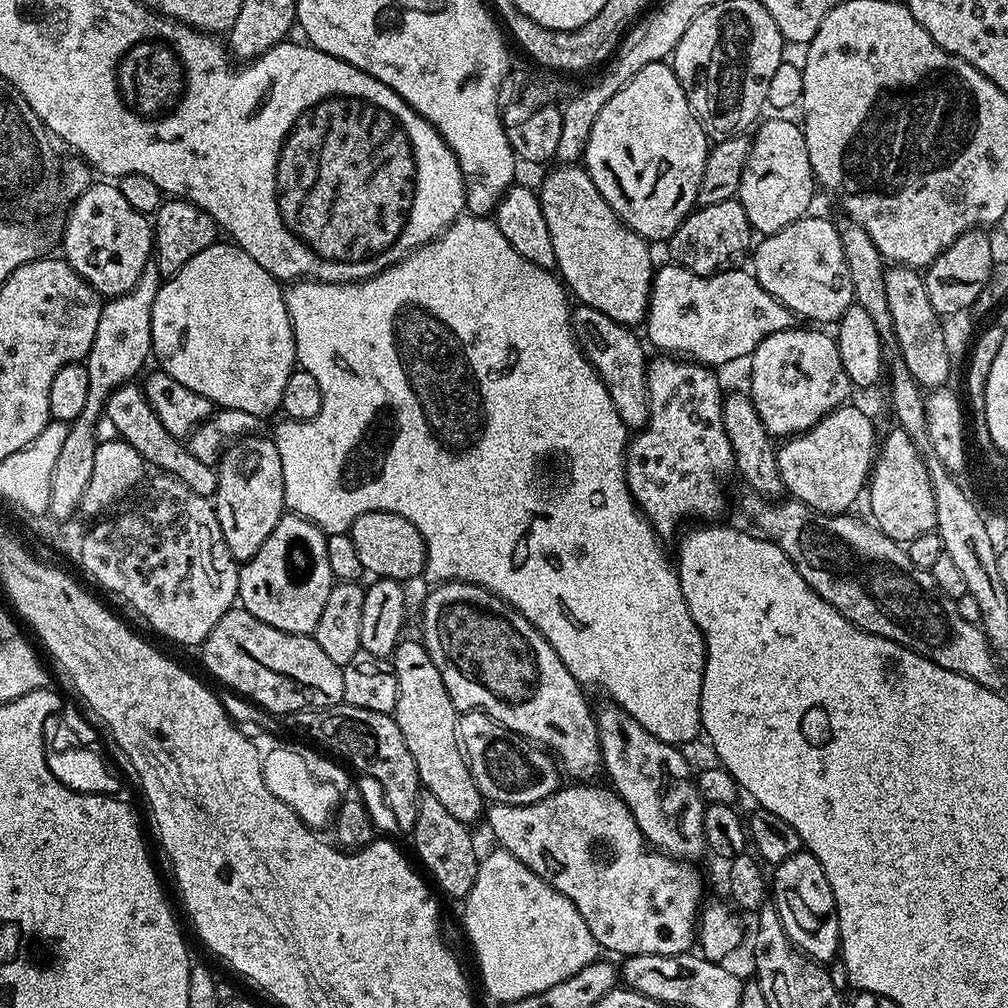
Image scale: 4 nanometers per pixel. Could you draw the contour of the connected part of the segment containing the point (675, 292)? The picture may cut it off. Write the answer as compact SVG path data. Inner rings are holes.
M665 263L665 268L657 267L652 278L652 293L648 299L647 343L660 348L661 353L675 354L697 364L732 364L735 360L751 357L752 351L770 334L778 334L787 328L795 328L798 317L791 312L774 294L770 294L748 270L719 272L713 276L699 276L686 270L681 264Z

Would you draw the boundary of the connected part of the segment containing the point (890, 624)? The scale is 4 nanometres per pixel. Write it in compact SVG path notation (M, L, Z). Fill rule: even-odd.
M748 494L744 508L761 528L757 529L794 562L808 585L851 624L864 632L893 640L982 686L993 690L1001 687L1001 665L984 637L984 629L979 624L966 622L958 614L955 600L934 582L931 571L914 566L905 545L881 532L875 523L859 520L853 514L826 516L791 498L773 502Z

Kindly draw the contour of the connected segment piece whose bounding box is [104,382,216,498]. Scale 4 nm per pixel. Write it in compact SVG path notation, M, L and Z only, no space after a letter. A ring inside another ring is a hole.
M129 382L122 385L121 388L114 389L104 404L104 415L110 418L110 422L114 422L119 439L134 446L134 450L138 450L138 454L149 469L156 468L152 470L178 478L178 482L182 482L182 486L190 486L190 490L194 490L194 494L209 498L215 497L215 467L194 458L194 454L190 454L187 443L174 438L174 434L170 434L170 430L166 430L166 426L162 426L158 414L154 414L144 389L139 383Z

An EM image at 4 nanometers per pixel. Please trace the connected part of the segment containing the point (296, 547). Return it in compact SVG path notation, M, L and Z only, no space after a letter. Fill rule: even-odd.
M295 514L284 515L278 522L278 526L274 526L270 538L262 542L262 550L258 550L254 558L245 560L239 565L239 603L247 612L254 614L254 618L283 632L293 632L299 636L315 633L318 618L322 614L322 609L326 607L326 597L330 595L334 583L330 558L326 558L327 541L328 537L316 524Z

